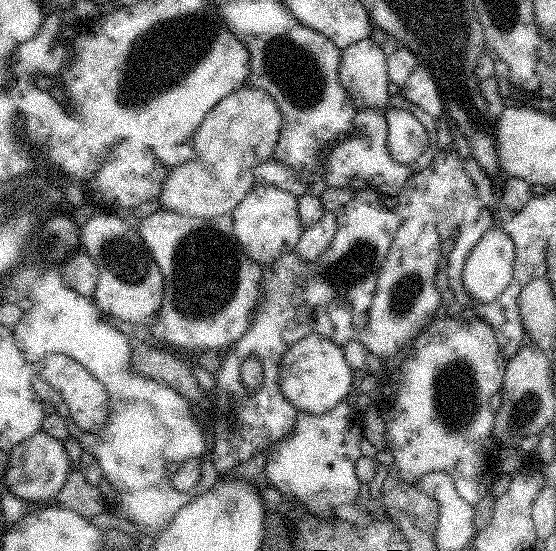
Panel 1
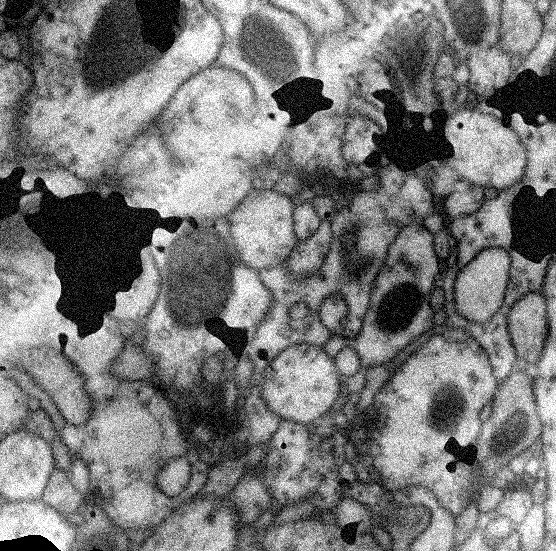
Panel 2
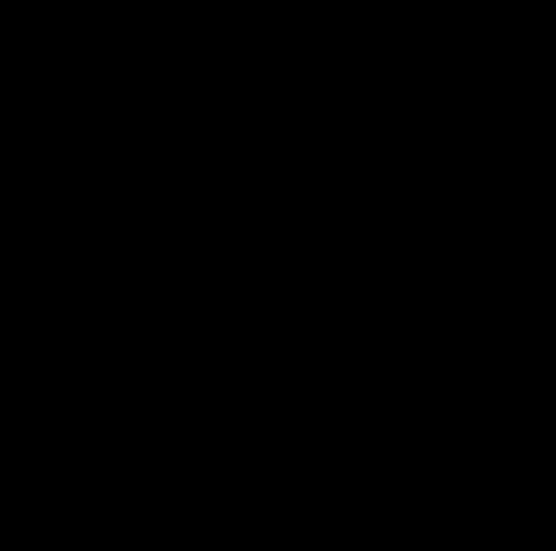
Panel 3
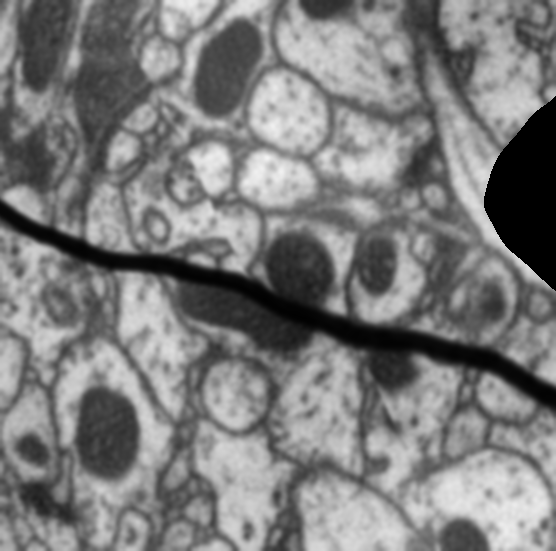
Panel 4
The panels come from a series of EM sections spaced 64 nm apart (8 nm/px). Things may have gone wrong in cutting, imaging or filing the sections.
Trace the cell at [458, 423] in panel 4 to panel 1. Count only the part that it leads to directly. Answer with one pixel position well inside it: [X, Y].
[77, 496]

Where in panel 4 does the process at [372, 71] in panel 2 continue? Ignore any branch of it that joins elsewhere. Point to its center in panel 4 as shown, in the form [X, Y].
[123, 149]

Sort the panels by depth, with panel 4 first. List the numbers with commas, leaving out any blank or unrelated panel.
4, 1, 2

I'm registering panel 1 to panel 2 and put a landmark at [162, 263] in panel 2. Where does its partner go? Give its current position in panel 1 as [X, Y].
[166, 265]

